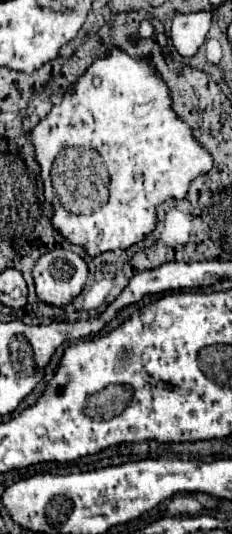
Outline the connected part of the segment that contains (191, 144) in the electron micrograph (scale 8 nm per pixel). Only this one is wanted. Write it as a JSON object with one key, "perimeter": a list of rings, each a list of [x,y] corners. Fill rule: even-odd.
{"perimeter":[[[112,48],[106,58],[96,58],[84,76],[76,80],[64,92],[62,102],[56,104],[48,116],[40,120],[40,124],[32,130],[32,142],[36,148],[36,160],[40,164],[40,176],[44,182],[44,196],[52,204],[54,214],[50,218],[52,226],[72,244],[82,246],[90,256],[98,256],[116,248],[130,248],[136,242],[144,240],[156,228],[156,208],[166,200],[184,200],[190,188],[190,182],[200,174],[206,174],[214,158],[212,154],[194,138],[192,128],[172,110],[172,96],[168,84],[160,78],[158,70],[152,64],[150,56],[132,58],[120,48]],[[66,146],[84,146],[94,148],[104,158],[104,164],[110,174],[110,200],[100,210],[88,216],[68,214],[64,206],[58,202],[52,182],[50,182],[50,166],[58,152]]]}

